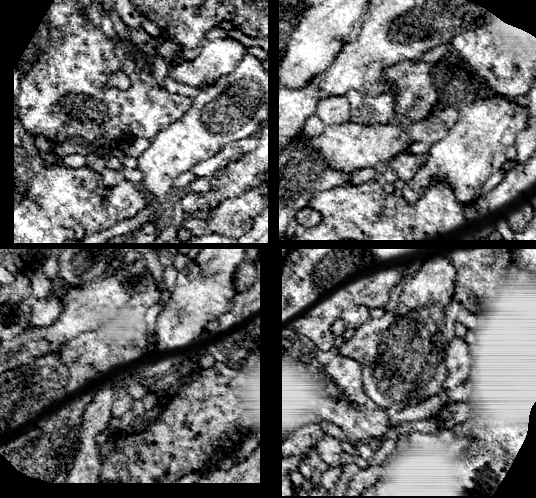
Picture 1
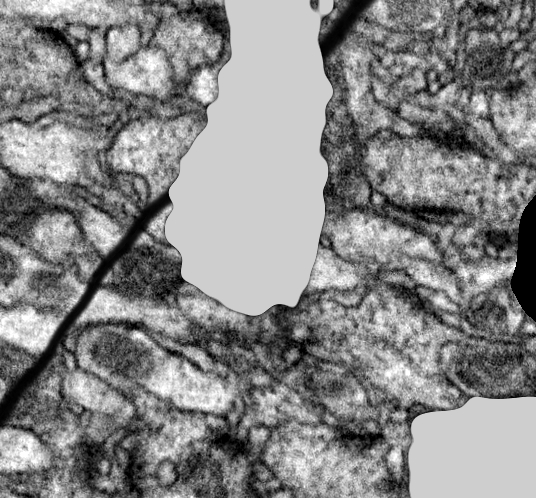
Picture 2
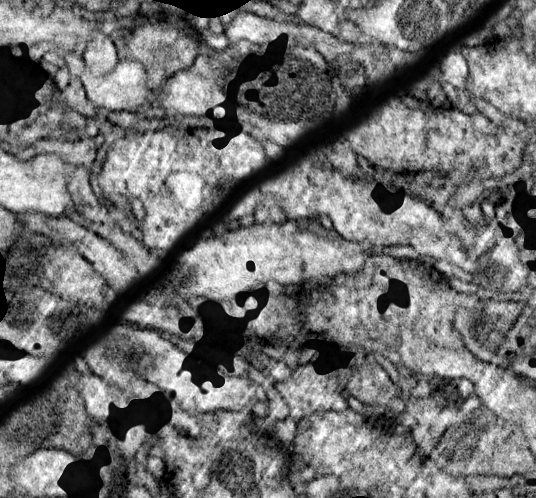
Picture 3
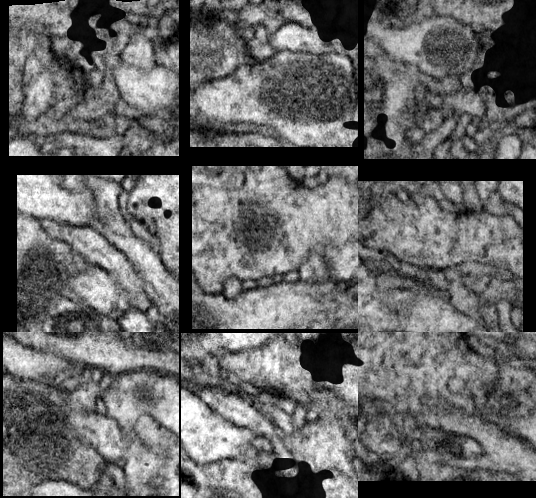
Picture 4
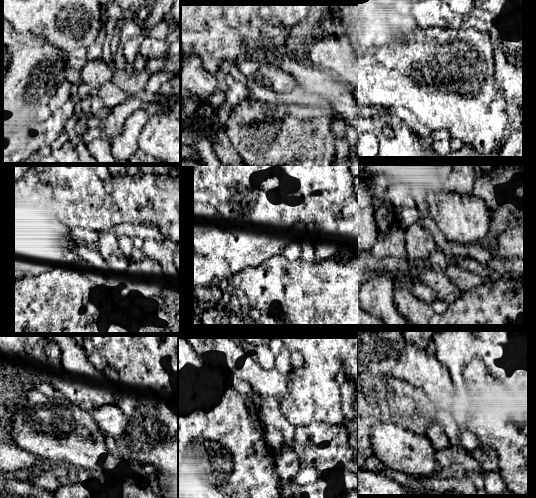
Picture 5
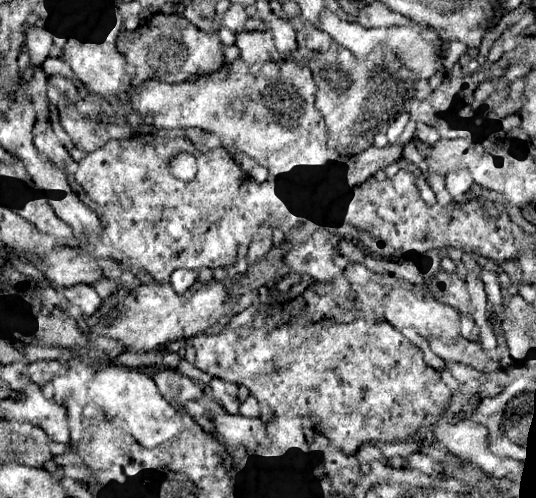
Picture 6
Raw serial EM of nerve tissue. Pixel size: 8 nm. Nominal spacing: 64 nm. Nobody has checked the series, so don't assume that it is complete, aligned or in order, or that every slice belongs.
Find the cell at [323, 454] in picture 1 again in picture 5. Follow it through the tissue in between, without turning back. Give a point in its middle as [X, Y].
[95, 72]

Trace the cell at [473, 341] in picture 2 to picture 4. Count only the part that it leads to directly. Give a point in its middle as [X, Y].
[517, 392]

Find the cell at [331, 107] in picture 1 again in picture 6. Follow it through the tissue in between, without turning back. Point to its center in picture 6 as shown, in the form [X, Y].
[86, 296]

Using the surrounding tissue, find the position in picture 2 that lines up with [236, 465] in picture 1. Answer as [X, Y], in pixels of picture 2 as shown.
[455, 118]

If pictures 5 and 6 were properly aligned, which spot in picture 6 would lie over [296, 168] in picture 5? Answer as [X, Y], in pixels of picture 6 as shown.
[264, 189]

